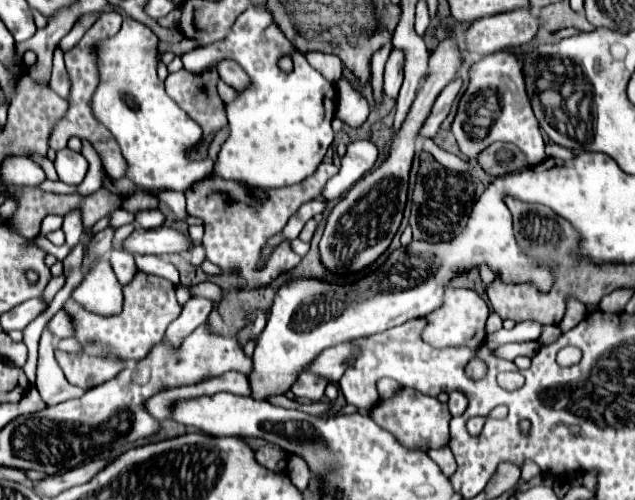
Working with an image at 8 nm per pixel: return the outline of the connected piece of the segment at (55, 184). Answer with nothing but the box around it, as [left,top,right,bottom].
[37,179,77,194]

